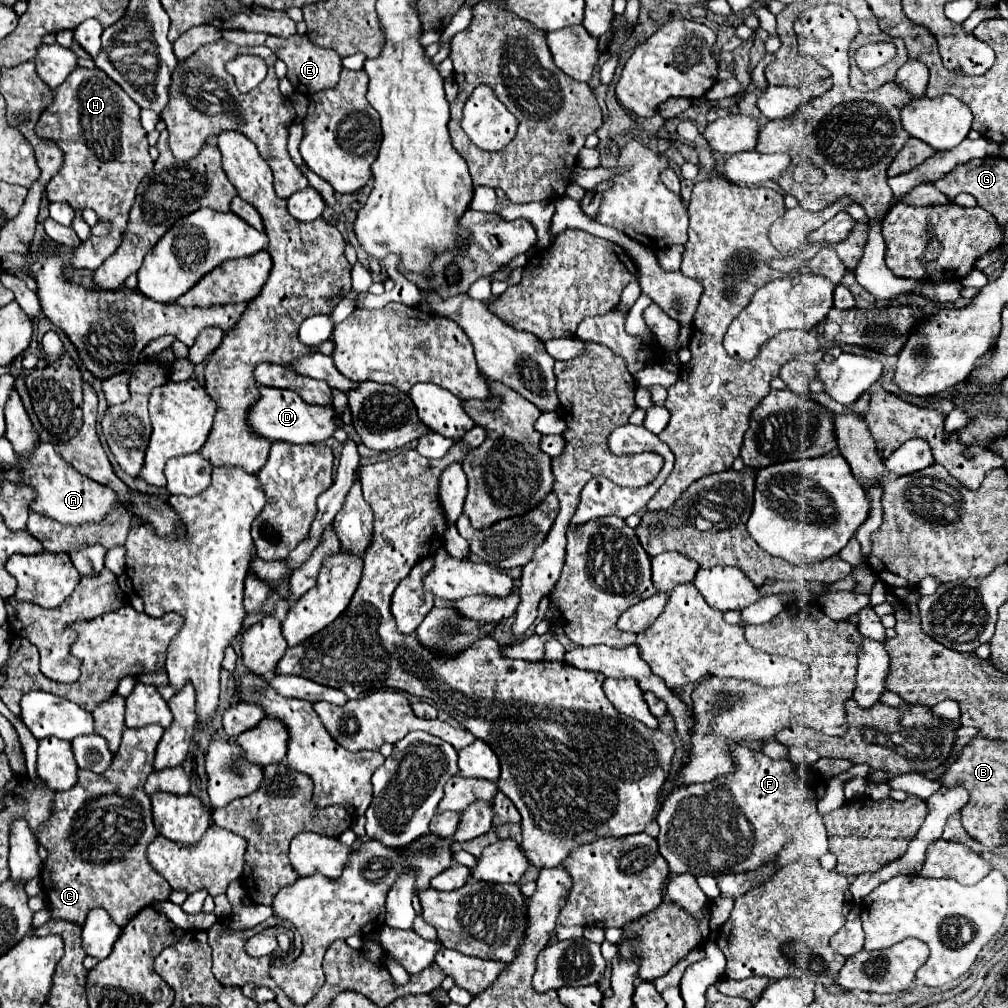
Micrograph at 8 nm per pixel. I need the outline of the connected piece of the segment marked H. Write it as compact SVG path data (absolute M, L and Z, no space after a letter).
M77 66L57 88L53 104L41 114L35 132L53 140L63 152L63 166L49 180L45 194L49 202L67 202L75 210L91 208L99 220L111 222L109 236L89 238L73 250L71 268L97 270L121 244L127 228L129 210L141 180L153 170L147 134L139 120L139 106L99 68L85 70Z

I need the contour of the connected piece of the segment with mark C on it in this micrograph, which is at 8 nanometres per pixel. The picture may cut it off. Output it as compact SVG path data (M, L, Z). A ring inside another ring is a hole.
M143 726L135 730L127 728L123 732L119 752L103 774L79 770L77 784L71 790L55 792L49 820L41 824L41 828L37 828L37 840L49 852L41 870L41 888L53 918L85 924L85 916L91 908L105 908L113 916L113 920L123 926L139 910L143 910L151 902L167 900L167 896L171 894L169 882L157 876L157 872L153 872L151 864L145 858L145 850L155 840L157 830L153 828L151 800L145 794L143 784L153 772L153 756L161 736L161 726Z

